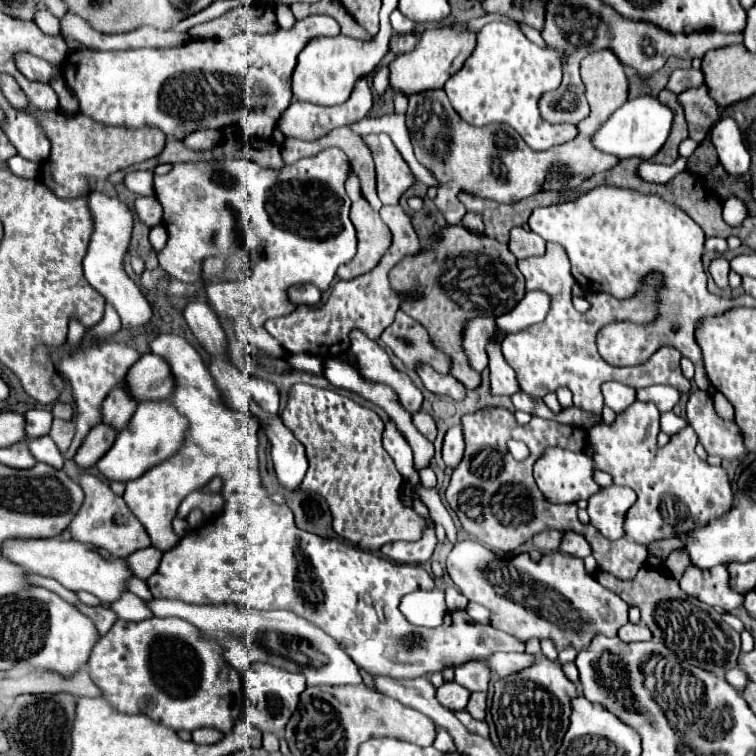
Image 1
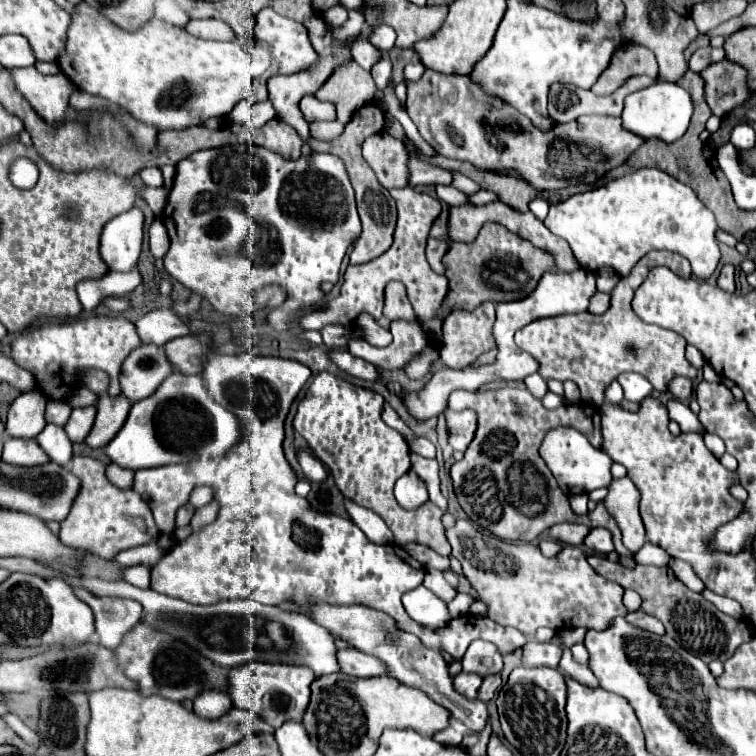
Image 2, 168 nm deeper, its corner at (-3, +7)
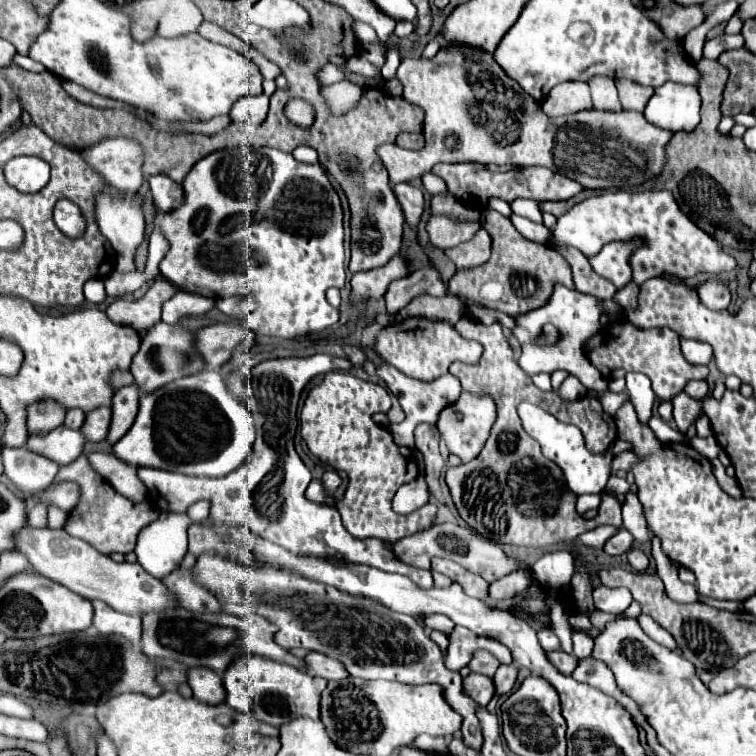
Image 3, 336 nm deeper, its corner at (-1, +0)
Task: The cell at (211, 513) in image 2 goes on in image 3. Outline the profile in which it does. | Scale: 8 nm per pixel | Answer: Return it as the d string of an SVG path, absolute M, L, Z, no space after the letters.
M200 556L196 564L192 566L192 576L194 580L208 588L220 602L222 610L226 614L234 614L240 618L246 618L248 614L258 614L266 616L268 622L272 622L278 632L274 634L274 640L282 648L306 648L306 650L316 650L326 656L332 656L334 660L342 662L346 672L354 678L362 680L396 680L404 684L424 684L424 682L438 682L446 688L446 700L450 700L450 706L456 708L464 716L462 722L462 736L464 744L468 748L480 750L482 748L482 728L476 718L474 700L464 692L462 688L462 676L460 672L452 672L444 666L444 656L438 648L436 642L430 640L426 634L426 628L412 616L392 612L384 608L378 602L372 602L370 598L360 598L360 596L350 596L346 592L338 592L336 588L304 580L300 576L288 574L288 572L274 572L274 570L252 570L246 568L244 564L234 564L230 560L218 560L216 556Z

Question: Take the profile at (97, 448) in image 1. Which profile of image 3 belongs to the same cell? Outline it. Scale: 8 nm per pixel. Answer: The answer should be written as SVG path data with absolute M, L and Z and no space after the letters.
M136 384L116 390L114 404L112 404L114 420L110 426L110 436L106 438L110 444L116 444L134 424L136 414L138 414L138 398L140 398L140 388Z

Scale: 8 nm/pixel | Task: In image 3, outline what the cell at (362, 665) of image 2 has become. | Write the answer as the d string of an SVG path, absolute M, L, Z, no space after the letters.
M308 652L304 656L304 672L310 676L322 676L326 680L344 680L348 678L346 668L342 668L342 664L338 664L338 660L332 660L330 656L318 654L318 652Z

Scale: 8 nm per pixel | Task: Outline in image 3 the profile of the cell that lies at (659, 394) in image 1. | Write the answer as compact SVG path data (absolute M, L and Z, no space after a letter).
M692 380L686 388L684 388L690 396L694 396L694 398L704 398L704 396L708 396L708 392L710 392L710 384L706 382L706 380Z

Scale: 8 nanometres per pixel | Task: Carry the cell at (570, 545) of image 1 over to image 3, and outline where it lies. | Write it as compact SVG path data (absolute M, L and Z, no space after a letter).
M620 530L618 534L614 534L608 542L606 542L606 552L608 554L612 554L612 556L618 556L618 554L624 554L624 552L628 552L630 548L632 548L632 544L634 544L634 536L628 532L628 530Z

